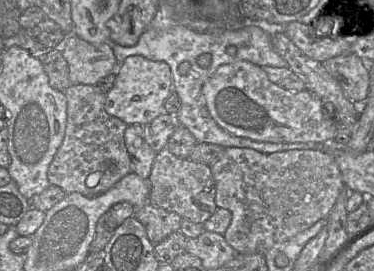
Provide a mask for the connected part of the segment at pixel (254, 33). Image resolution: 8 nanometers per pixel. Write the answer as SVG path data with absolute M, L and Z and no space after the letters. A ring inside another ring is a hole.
M177 24L168 30L147 29L139 38L136 45L131 47L111 43L117 64L111 74L117 75L120 66L129 56L143 56L151 61L163 61L170 66L174 91L180 100L177 112L177 125L187 128L198 143L210 143L225 148L251 148L261 153L274 153L288 150L323 150L326 144L315 143L273 143L260 142L249 138L235 136L223 128L211 117L203 95L203 86L212 74L224 64L236 61L249 61L259 66L288 67L287 62L273 48L271 36L262 28L254 25L238 25L222 29L220 32L197 32L184 24ZM201 54L211 55L211 64L201 67L197 59Z

